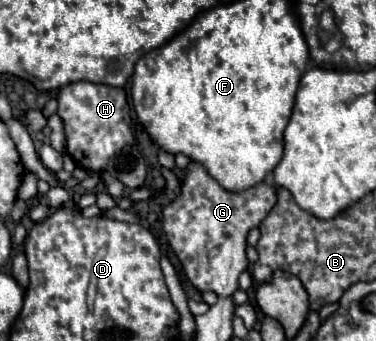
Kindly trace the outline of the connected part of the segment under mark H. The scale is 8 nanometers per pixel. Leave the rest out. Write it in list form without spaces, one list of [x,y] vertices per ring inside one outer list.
[[[73,82],[59,90],[57,100],[57,114],[63,120],[67,134],[67,154],[75,160],[77,166],[101,170],[115,152],[133,144],[133,132],[129,128],[131,114],[123,88],[93,82]]]

